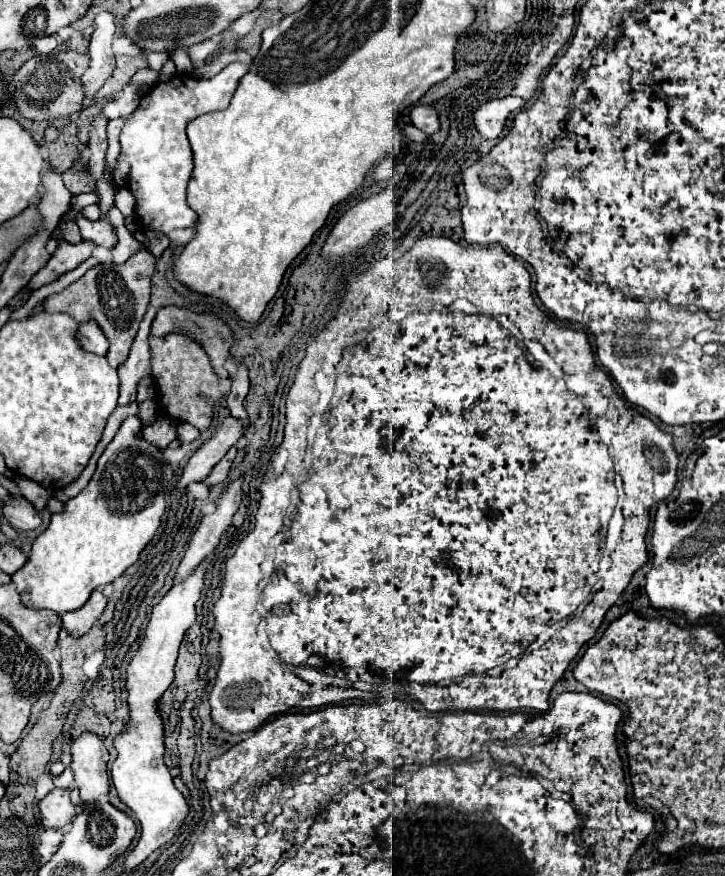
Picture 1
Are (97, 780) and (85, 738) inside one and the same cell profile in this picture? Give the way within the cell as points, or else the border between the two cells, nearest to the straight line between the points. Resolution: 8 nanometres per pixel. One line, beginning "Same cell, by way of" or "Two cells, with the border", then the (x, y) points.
Same cell, by way of (87, 759)

